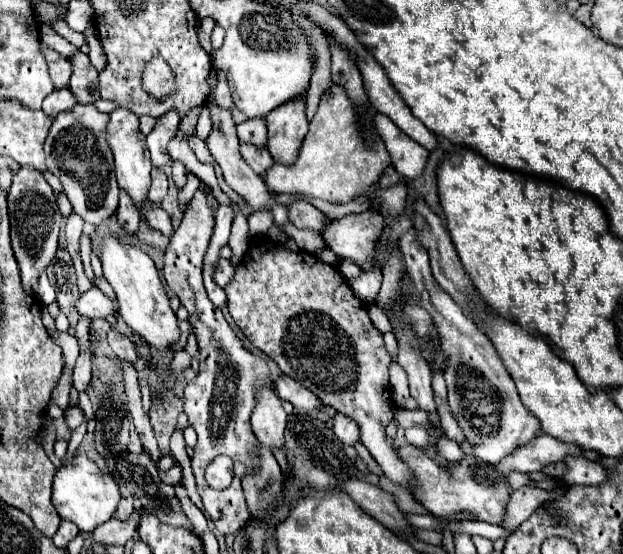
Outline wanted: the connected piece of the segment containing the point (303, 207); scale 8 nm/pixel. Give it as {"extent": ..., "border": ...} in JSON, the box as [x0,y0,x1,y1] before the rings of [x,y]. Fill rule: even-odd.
{"extent":[288,202,328,232],"border":[[[308,202],[288,204],[288,220],[292,220],[296,228],[308,228],[314,232],[320,232],[328,222],[326,214],[322,214],[318,208],[314,208]]]}

